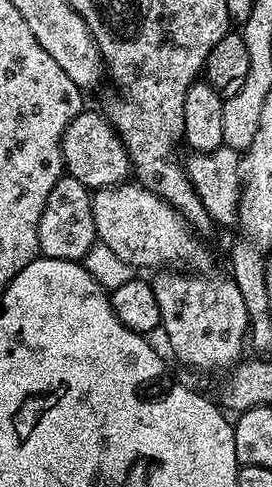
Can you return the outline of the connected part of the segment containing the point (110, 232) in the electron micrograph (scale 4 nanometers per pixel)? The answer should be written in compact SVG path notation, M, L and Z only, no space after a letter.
M127 180L121 186L106 186L103 190L93 191L90 199L97 241L112 248L130 266L174 268L178 261L182 261L190 265L187 267L198 268L205 260L206 250L198 243L199 235L194 227L187 224L178 209L143 186Z

